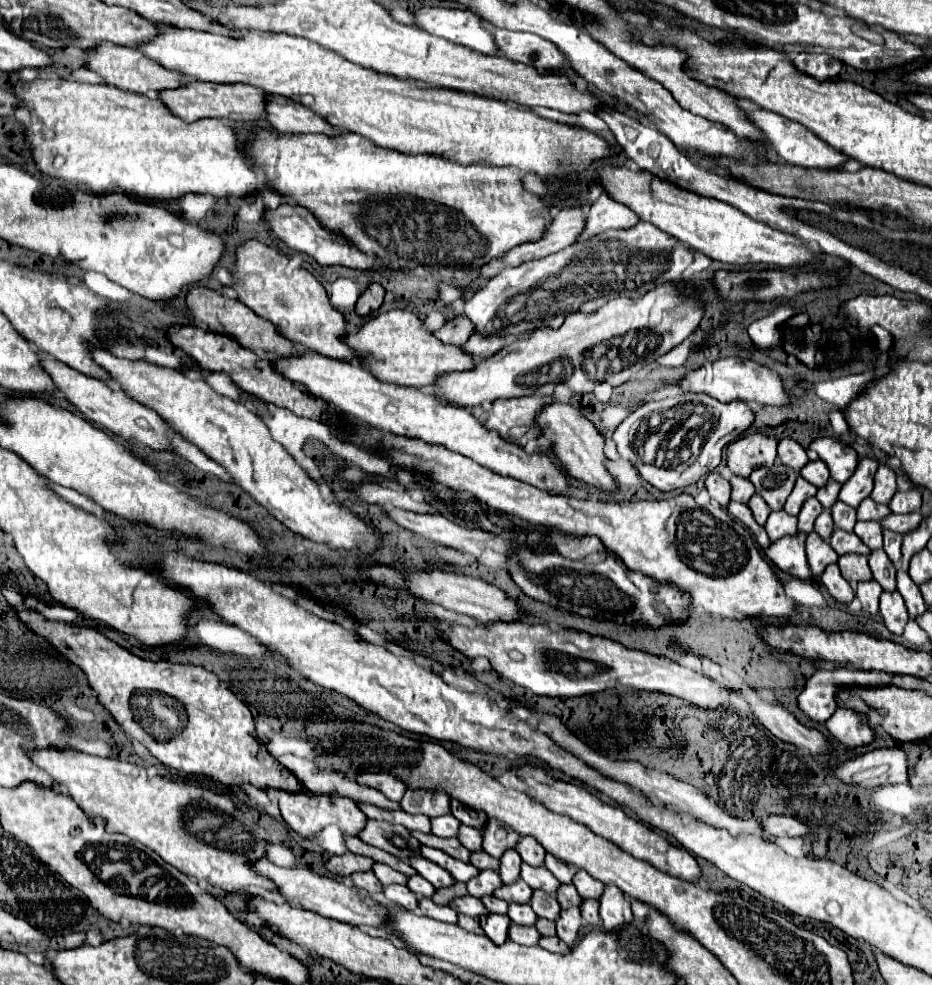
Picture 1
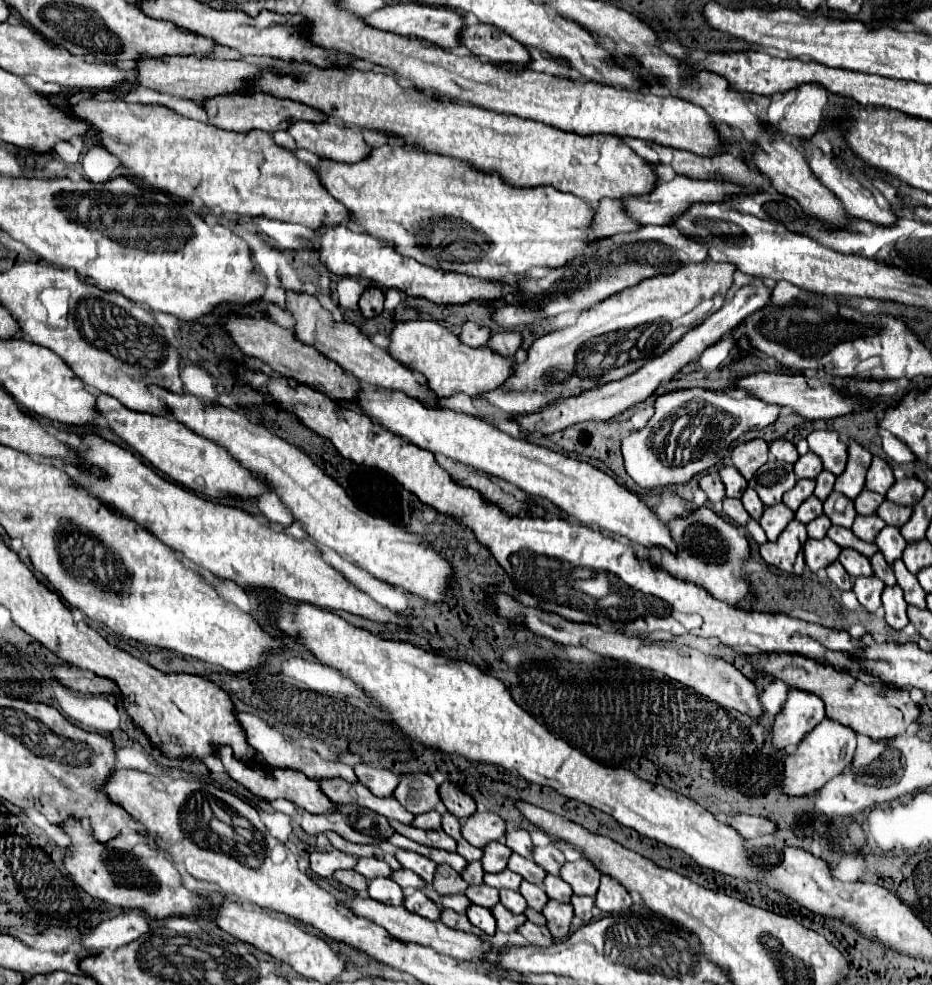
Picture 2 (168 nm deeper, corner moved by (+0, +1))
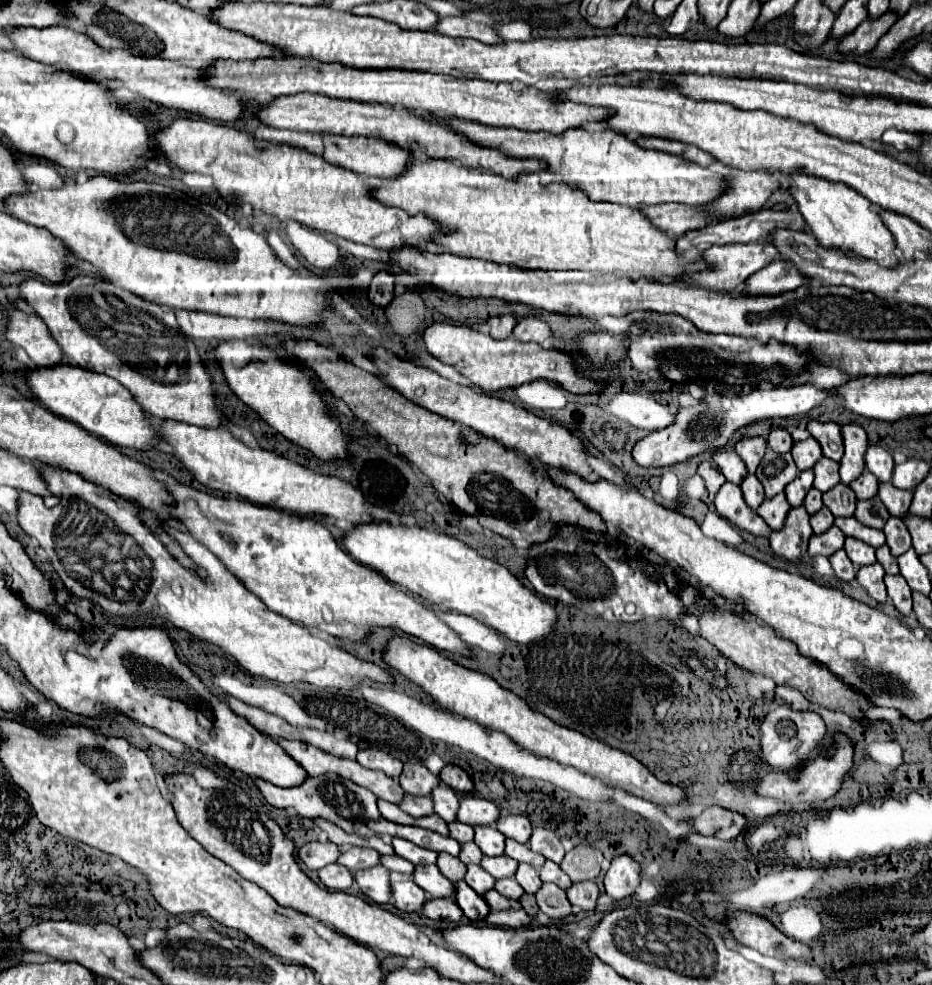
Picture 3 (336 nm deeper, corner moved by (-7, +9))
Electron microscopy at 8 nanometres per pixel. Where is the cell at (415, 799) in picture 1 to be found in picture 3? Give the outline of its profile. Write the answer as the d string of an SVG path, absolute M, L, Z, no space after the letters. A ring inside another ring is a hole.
M406 763L400 775L400 787L410 795L430 795L440 785L440 779L432 775L424 763Z

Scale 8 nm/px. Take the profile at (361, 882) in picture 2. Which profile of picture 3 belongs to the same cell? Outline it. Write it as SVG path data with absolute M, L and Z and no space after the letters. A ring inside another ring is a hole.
M332 863L328 867L322 867L318 871L318 879L330 891L344 891L344 889L348 889L354 883L352 873L346 867L336 865L336 863Z

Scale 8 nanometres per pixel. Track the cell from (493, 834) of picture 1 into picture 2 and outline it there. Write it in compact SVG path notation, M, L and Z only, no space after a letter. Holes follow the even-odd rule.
M475 813L461 821L461 833L463 837L475 845L485 847L485 843L491 841L505 841L505 821L495 813Z

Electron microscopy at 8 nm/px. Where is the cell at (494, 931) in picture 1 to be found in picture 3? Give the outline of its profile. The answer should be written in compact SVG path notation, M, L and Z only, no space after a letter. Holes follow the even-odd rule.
M464 881L454 883L454 887L456 887L456 897L454 899L468 919L480 921L490 913L488 903L484 903L484 899L480 895L476 895L476 891L472 891Z

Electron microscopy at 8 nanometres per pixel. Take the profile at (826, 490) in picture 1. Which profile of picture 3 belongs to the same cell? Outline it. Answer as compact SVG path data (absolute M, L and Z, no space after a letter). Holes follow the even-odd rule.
M822 457L816 465L814 465L814 487L818 489L818 491L828 491L828 489L832 489L834 485L838 485L840 483L840 477L838 477L838 463L836 461L832 461L832 459L826 459L826 457Z

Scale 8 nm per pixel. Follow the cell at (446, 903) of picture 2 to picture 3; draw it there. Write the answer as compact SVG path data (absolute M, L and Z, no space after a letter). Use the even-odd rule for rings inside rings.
M416 865L414 883L426 891L428 897L452 897L454 885L438 871L436 865Z

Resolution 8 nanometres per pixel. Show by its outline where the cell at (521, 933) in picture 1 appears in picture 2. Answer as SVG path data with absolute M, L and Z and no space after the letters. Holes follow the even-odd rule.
M497 903L493 909L491 909L495 921L497 921L497 929L503 931L503 933L513 933L517 931L517 927L521 927L521 923L525 923L525 915L513 915L511 911L507 911L501 903Z

